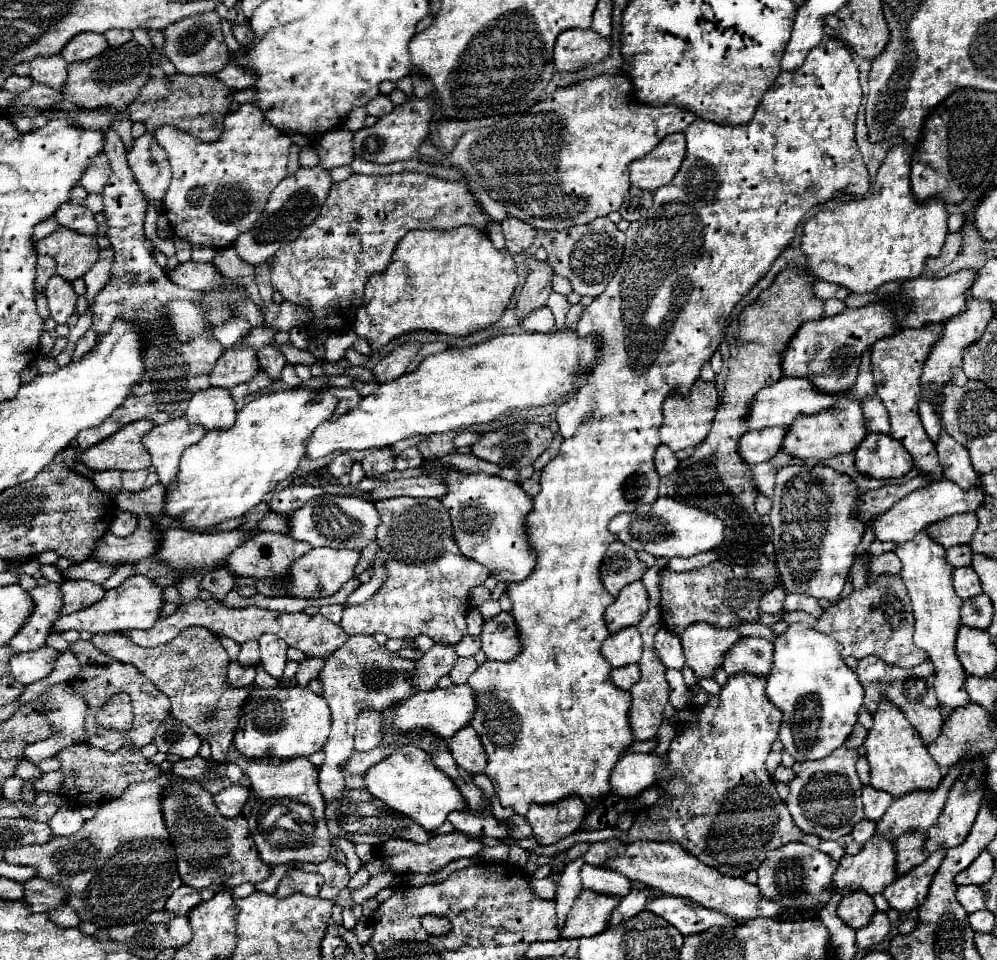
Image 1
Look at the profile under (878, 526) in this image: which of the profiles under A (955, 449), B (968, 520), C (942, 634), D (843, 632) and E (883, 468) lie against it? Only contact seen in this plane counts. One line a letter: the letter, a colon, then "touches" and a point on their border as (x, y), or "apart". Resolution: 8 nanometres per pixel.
A: touches (960, 486)
B: touches (950, 516)
C: touches (912, 538)
D: apart
E: apart

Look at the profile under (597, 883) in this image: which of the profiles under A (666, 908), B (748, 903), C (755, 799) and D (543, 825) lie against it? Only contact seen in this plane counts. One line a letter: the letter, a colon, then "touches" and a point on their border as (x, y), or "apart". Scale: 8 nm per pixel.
A: apart
B: touches (619, 872)
C: apart
D: apart

